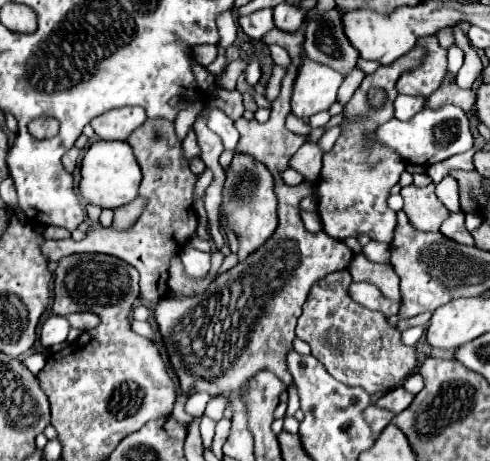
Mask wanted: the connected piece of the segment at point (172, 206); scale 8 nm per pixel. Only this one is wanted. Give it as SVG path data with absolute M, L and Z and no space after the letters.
M156 119L146 121L146 125L138 127L128 143L134 149L134 155L142 167L142 183L140 195L148 199L148 207L142 217L126 231L118 231L112 227L96 227L86 233L82 241L62 239L62 241L44 241L42 253L50 261L60 261L62 257L74 253L106 253L114 255L126 263L130 263L140 273L140 297L146 301L158 301L168 293L168 265L174 253L186 245L190 235L198 227L196 213L192 211L192 191L196 183L196 175L192 175L190 167L182 159L182 145L176 139L174 123Z

